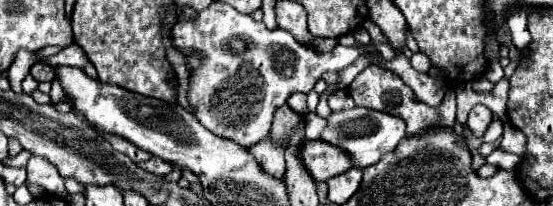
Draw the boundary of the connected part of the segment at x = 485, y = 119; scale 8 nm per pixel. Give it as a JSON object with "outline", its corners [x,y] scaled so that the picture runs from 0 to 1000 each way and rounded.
{"outline":[[[859,515],[848,553],[848,583],[844,583],[844,621],[852,631],[852,650],[859,670],[870,670],[884,612],[884,592],[892,583],[892,553],[884,524],[877,515]]]}

